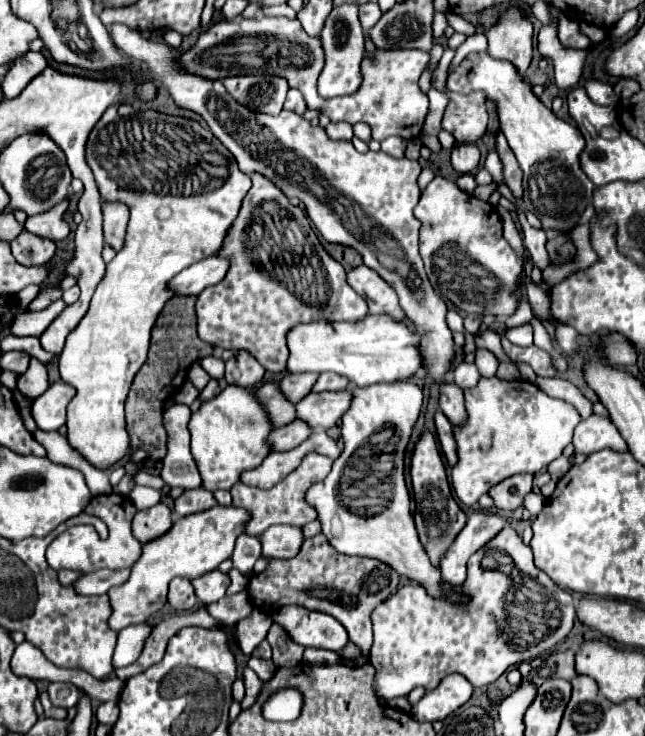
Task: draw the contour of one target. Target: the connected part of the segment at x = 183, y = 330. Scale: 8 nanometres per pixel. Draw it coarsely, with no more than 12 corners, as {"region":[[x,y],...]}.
{"region":[[175,296],[153,328],[149,358],[125,404],[131,446],[163,460],[163,402],[191,364],[197,296]]}

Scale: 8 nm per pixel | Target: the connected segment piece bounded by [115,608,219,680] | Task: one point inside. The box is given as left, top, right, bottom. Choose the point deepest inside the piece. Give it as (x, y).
(154, 650)

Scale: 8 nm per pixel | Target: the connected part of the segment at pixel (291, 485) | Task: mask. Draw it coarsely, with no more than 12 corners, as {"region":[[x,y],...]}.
{"region":[[307,454],[269,490],[237,482],[233,504],[251,512],[245,532],[305,526],[317,512],[305,492],[333,460]]}

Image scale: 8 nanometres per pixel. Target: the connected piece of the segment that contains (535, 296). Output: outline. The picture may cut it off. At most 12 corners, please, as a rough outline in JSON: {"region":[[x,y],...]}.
{"region":[[525,282],[529,298],[535,316],[547,318],[549,300],[541,288]]}

